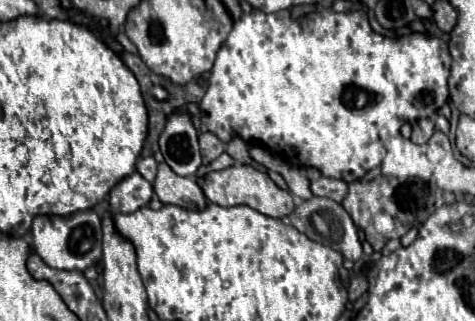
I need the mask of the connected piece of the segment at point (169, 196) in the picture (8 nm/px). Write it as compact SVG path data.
M159 163L153 191L157 193L159 201L165 205L179 205L193 211L201 211L207 205L207 199L201 187L197 185L197 181L173 173L167 163Z

